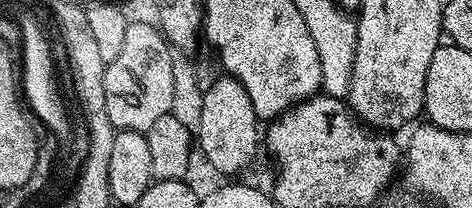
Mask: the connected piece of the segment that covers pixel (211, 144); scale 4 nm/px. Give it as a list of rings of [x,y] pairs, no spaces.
[[[222,77],[212,89],[200,95],[206,107],[198,111],[198,131],[196,127],[196,147],[202,150],[202,155],[226,177],[234,177],[237,171],[242,171],[254,159],[258,147],[260,151],[260,120],[244,85],[233,77]]]

